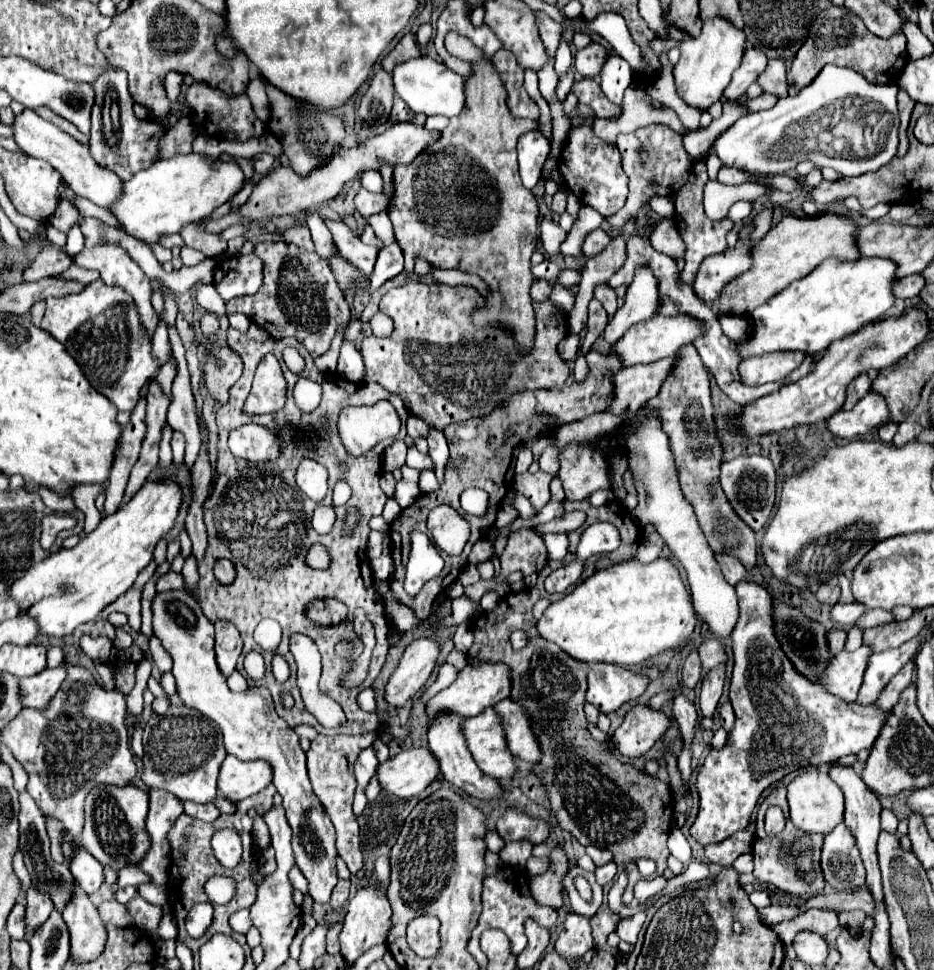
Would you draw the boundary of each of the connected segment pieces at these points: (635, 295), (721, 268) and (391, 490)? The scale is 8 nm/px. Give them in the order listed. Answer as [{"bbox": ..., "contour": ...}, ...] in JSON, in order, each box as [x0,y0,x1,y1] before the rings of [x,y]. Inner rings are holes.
[{"bbox":[604,269,658,345],"contour":[[[640,269],[636,271],[636,277],[632,285],[626,291],[624,305],[616,311],[616,315],[610,319],[608,327],[604,329],[604,341],[608,345],[614,345],[620,341],[624,331],[628,331],[630,325],[650,319],[658,311],[658,291],[656,291],[656,279],[652,271]]]},{"bbox":[692,223,756,303],"contour":[[[754,223],[742,225],[742,229],[738,231],[738,243],[732,249],[726,249],[702,261],[692,285],[700,299],[704,299],[706,303],[714,301],[722,293],[726,283],[752,267],[752,247],[756,245],[750,237],[752,231]]]},{"bbox":[380,473,396,499],"contour":[[[384,473],[380,477],[380,487],[390,499],[394,497],[396,481],[391,473]]]}]

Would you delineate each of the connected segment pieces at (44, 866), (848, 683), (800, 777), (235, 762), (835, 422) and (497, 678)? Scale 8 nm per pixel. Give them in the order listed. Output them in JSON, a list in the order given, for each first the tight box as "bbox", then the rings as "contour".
[{"bbox":[18,791,74,911],"contour":[[[22,791],[20,793],[20,813],[18,813],[18,821],[20,821],[20,851],[24,855],[24,863],[26,869],[32,877],[32,887],[38,891],[44,891],[50,895],[56,911],[64,911],[64,907],[72,901],[74,897],[74,877],[68,871],[66,865],[60,865],[52,859],[50,855],[50,841],[46,835],[46,827],[44,827],[44,813],[40,811],[40,807],[34,803],[34,799]]]},{"bbox":[822,645,874,701],"contour":[[[862,645],[856,651],[840,651],[828,671],[822,675],[822,685],[836,697],[844,701],[856,701],[858,687],[862,683],[862,675],[868,667],[870,655],[874,649],[870,645]]]},{"bbox":[788,771,844,835],"contour":[[[802,771],[788,783],[788,805],[790,805],[790,819],[796,829],[804,833],[822,833],[826,835],[832,831],[836,823],[842,821],[844,813],[844,797],[840,787],[828,777],[826,771]]]},{"bbox":[218,755,272,801],"contour":[[[228,755],[222,763],[218,777],[218,795],[240,801],[250,795],[260,793],[272,783],[272,767],[264,759],[240,761],[234,755]]]},{"bbox":[828,391,890,439],"contour":[[[870,391],[864,399],[856,403],[854,409],[850,411],[840,409],[836,415],[832,415],[828,419],[828,429],[838,437],[850,439],[854,435],[868,433],[880,423],[888,423],[888,419],[890,419],[890,409],[886,399],[880,393]]]},{"bbox":[426,661,512,717],"contour":[[[480,661],[478,665],[466,665],[460,673],[458,679],[446,687],[444,691],[440,691],[428,705],[426,705],[426,713],[434,715],[440,711],[454,711],[462,717],[474,717],[480,711],[484,711],[486,707],[492,707],[496,703],[500,703],[502,699],[510,697],[510,689],[512,689],[512,669],[506,663],[484,663]]]}]

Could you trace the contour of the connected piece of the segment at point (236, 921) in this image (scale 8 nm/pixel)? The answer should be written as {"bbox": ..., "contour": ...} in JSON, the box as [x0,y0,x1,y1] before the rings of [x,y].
{"bbox":[230,909,252,935],"contour":[[[240,909],[240,911],[236,911],[236,913],[232,915],[232,919],[230,919],[230,927],[232,927],[236,933],[246,935],[246,933],[250,931],[250,927],[252,927],[252,919],[250,919],[248,909]]]}

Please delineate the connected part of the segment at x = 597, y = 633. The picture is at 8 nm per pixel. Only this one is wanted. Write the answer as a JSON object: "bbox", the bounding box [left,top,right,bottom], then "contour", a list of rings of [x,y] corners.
{"bbox":[536,559,698,667],"contour":[[[656,559],[652,563],[624,561],[606,569],[596,571],[592,577],[582,581],[564,599],[554,601],[538,621],[536,629],[540,637],[560,645],[568,655],[580,661],[604,661],[622,667],[634,667],[642,661],[656,657],[670,649],[680,649],[690,639],[698,619],[690,605],[690,593],[684,585],[676,565],[670,559]]]}

